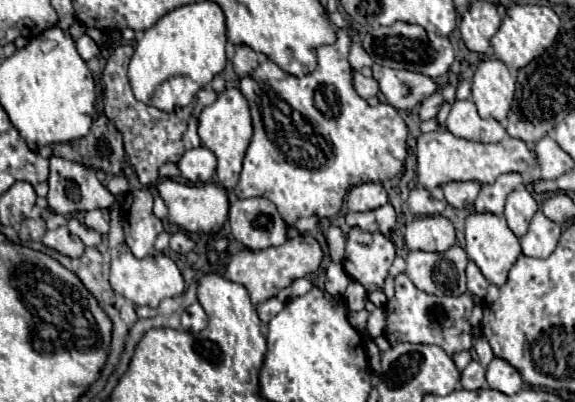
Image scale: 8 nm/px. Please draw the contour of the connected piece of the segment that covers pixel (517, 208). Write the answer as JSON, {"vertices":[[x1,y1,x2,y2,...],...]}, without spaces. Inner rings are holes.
{"vertices":[[519,187,519,189,515,189,515,191,509,193,507,203,505,203,505,213,503,213,503,215,505,215,505,219,507,219,509,229,511,229,517,237,521,237,521,235,527,233,529,221,531,221,531,217,535,215,537,209,539,209,539,207,537,207,533,195,531,195,525,187]]}

